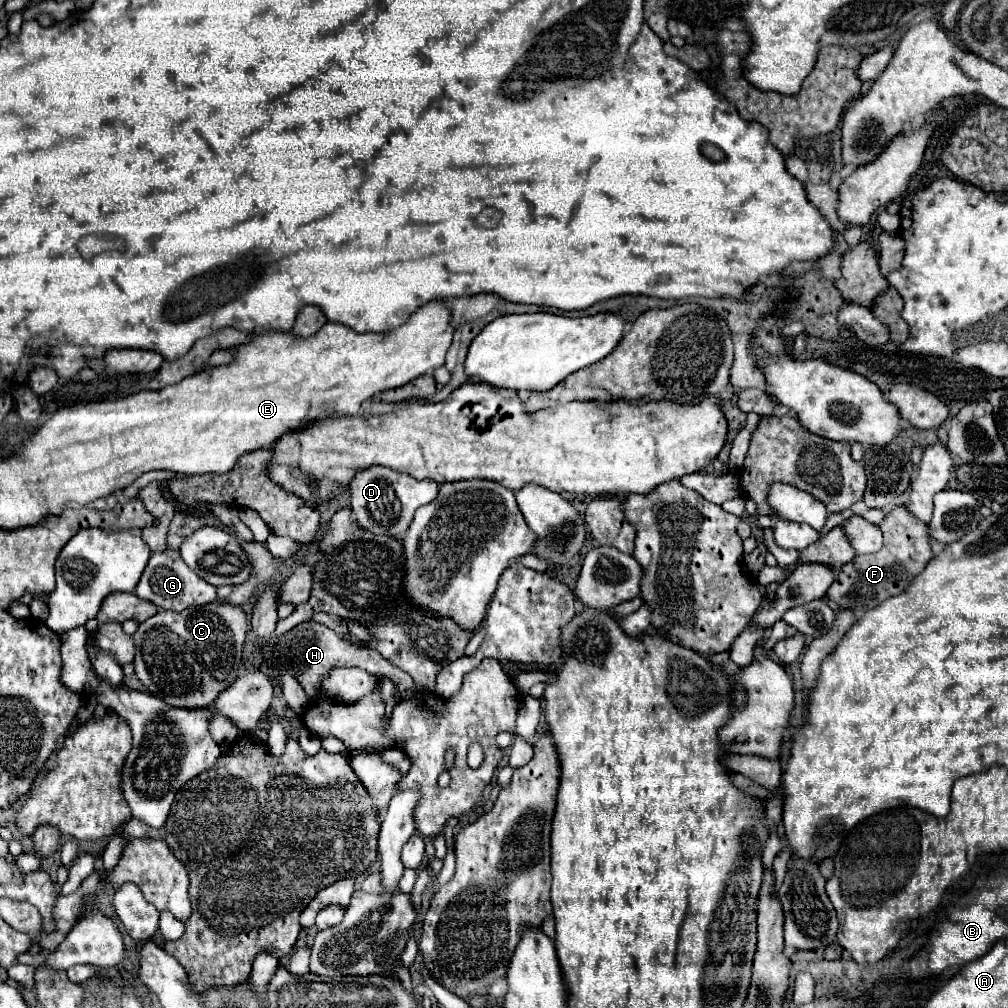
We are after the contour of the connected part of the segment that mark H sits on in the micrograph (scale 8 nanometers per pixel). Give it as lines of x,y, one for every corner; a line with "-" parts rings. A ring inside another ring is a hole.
314,620
298,624
296,628
288,630
284,636
276,638
274,644
260,642
258,646
260,646
264,662
272,668
276,664
282,664
284,668
288,668
290,674
300,682
300,686
306,690
306,694
310,698
316,696
316,692
320,688
320,682
336,666
358,666
358,668
362,668
370,674
380,674
380,676
386,676
386,678
394,680
394,668
396,666
392,662
388,662
384,656
380,656
380,652
376,652
374,648
356,648
356,646
352,648
352,644
344,642
334,630
330,630
328,626
318,624

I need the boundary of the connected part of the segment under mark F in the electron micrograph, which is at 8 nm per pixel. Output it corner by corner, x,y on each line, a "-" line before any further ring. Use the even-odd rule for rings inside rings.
894,508
890,510
888,518
880,524
880,530
884,534
884,548
876,554
860,554
852,562
844,564
844,568
838,572
838,576
832,582
828,598
836,602
840,608
846,608
856,614
862,614
878,604
882,604
892,594
900,594
908,582
926,568
926,564
932,558
932,550
928,544
928,526
914,518
906,508

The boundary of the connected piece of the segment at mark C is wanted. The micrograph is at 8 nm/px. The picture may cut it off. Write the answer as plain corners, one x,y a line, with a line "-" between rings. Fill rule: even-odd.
212,602
200,608
188,608
182,612
158,610
152,618
144,620
134,634
136,640
136,676
146,686
146,690
162,698
170,706
180,708
206,708
216,700
220,692
224,692
236,678
240,670
240,656
244,646
244,636
248,632
246,614
240,606
226,602

